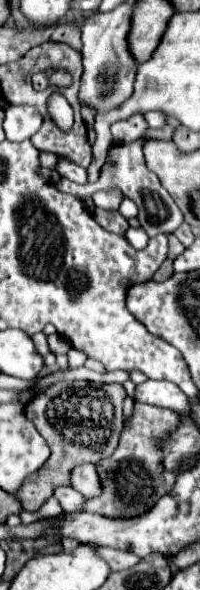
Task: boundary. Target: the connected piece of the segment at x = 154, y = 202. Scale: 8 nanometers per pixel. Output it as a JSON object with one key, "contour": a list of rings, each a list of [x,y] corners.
{"contour":[[[144,138],[142,140],[134,140],[130,144],[112,144],[110,150],[108,150],[108,158],[102,166],[102,172],[100,172],[100,178],[96,184],[78,184],[65,178],[60,178],[54,186],[58,192],[62,194],[70,194],[70,196],[76,196],[76,198],[84,198],[84,196],[90,196],[94,194],[96,190],[120,190],[124,196],[128,196],[130,200],[136,202],[140,214],[138,214],[138,220],[140,220],[140,226],[148,232],[148,236],[156,236],[156,234],[164,234],[164,232],[174,232],[180,224],[182,224],[182,212],[180,208],[172,202],[170,194],[162,188],[160,180],[156,178],[156,174],[152,174],[148,168],[146,168],[146,162],[144,162]]]}

